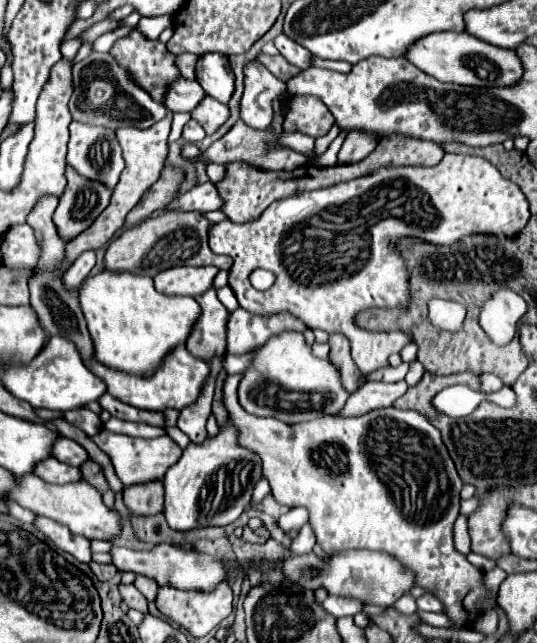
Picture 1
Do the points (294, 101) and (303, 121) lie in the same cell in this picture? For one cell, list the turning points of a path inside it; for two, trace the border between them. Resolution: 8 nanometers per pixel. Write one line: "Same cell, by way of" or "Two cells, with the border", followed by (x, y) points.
Same cell, by way of (309, 117)

